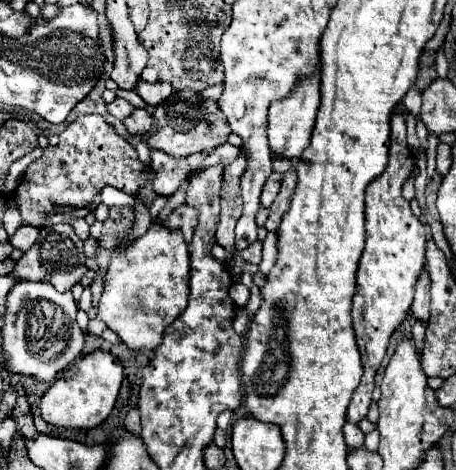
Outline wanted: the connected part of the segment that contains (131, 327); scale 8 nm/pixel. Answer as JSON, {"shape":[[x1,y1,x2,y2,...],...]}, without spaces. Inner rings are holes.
{"shape":[[153,221,145,235,127,241,127,235,119,239,117,247,111,249,111,261,105,273,105,283,103,283,103,293,97,305,97,317,105,321,105,325,115,331,121,341,133,349,133,351,153,351,155,345,161,343,161,333,163,329,183,313,187,305,187,295,189,295,189,251,187,243,183,239,183,233,177,229,169,229,167,225]]}

